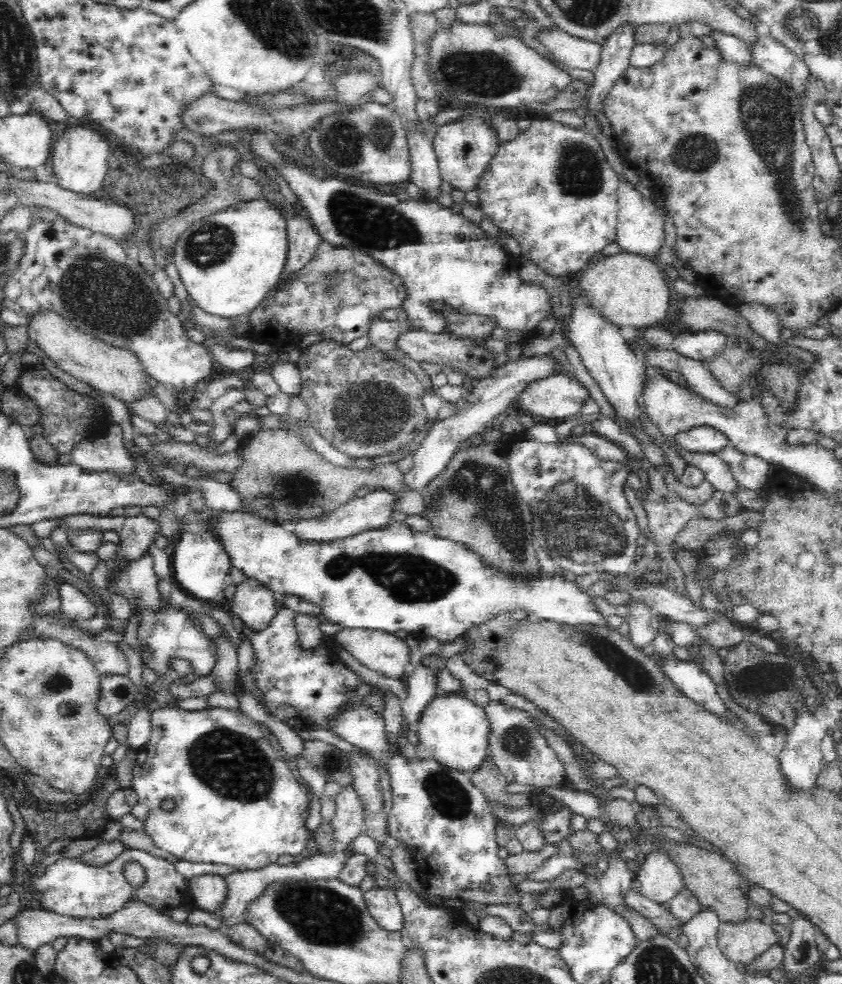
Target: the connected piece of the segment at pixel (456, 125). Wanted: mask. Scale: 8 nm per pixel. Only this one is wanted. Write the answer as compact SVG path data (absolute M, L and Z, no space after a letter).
M471 117L436 128L433 145L442 180L452 184L456 190L467 193L476 188L500 143L494 128L482 123L482 119Z

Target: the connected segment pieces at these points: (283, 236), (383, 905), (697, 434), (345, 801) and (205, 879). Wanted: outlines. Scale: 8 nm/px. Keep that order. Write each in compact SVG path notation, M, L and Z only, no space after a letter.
M267 200L240 201L194 221L194 224L178 235L172 250L172 261L188 296L204 312L226 319L246 316L277 287L286 266L288 231L284 213L270 206L272 205Z
M373 887L363 893L363 899L368 912L382 930L396 933L405 928L402 909L392 889Z
M696 425L690 430L680 432L674 436L675 442L683 450L689 452L712 452L718 453L720 450L730 446L728 437L714 427L706 425Z
M352 784L342 788L333 798L336 802L336 812L330 820L332 841L335 848L346 848L356 836L365 832L362 821L362 805L354 793Z
M200 874L189 881L190 893L196 899L196 908L221 912L227 896L226 878L218 874Z

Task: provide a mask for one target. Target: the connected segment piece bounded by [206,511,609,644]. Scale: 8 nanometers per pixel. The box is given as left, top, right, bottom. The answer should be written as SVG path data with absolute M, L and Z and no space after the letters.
M220 511L220 514L217 516L220 516L220 518L209 519L206 524L208 524L210 529L214 529L214 531L218 533L218 537L222 539L222 543L225 544L226 551L228 551L228 555L230 555L232 566L242 570L247 577L255 578L260 581L260 583L265 584L273 592L276 601L284 596L299 596L299 598L302 598L307 602L312 602L313 604L320 606L321 613L326 616L329 622L340 625L341 628L344 629L362 628L367 631L382 631L390 634L412 633L419 638L432 636L432 638L437 638L440 644L447 644L454 642L460 636L465 636L470 628L480 626L480 624L484 624L485 622L488 622L488 620L492 620L492 618L506 615L524 614L533 619L555 621L558 624L571 627L594 626L609 628L606 617L594 607L591 598L577 587L577 584L571 577L558 574L557 576L552 576L552 578L550 578L546 574L542 574L538 580L509 580L509 578L498 575L497 572L484 566L478 554L471 551L464 543L454 542L447 538L438 538L426 532L414 532L414 530L408 528L404 521L394 522L394 524L387 525L381 529L365 530L347 537L324 542L302 539L292 526L270 523L255 514Z

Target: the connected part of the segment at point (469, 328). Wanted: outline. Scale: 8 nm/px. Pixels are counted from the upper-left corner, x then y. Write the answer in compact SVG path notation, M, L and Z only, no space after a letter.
M430 302L432 308L446 316L448 320L448 330L450 334L462 336L463 338L478 339L480 341L488 340L492 332L497 328L496 318L492 316L481 316L480 314L460 314L444 302Z

